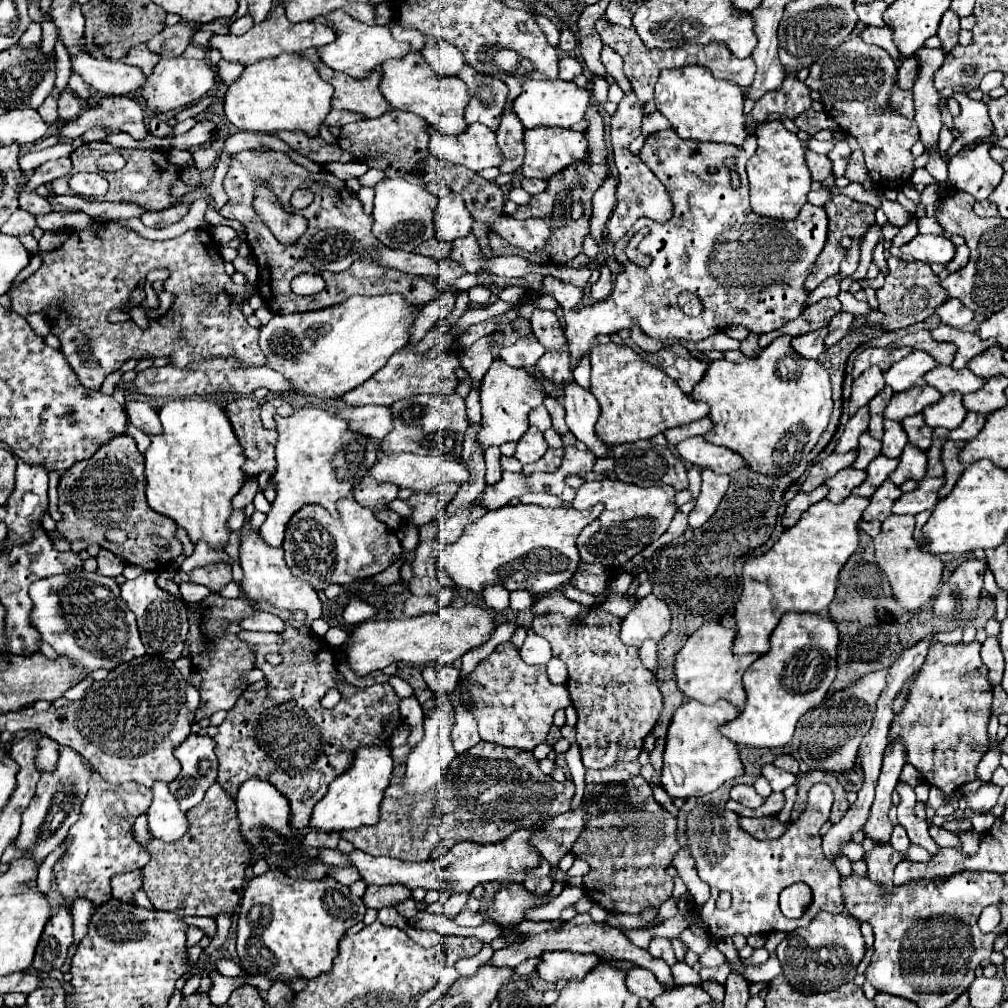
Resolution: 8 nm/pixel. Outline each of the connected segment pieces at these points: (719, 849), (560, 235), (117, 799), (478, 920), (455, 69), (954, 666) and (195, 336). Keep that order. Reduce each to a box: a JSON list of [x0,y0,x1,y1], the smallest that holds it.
[[687,783,845,937],[489,103,611,263],[53,773,153,907],[456,908,483,927],[421,37,465,75],[889,643,993,797],[9,223,265,391]]

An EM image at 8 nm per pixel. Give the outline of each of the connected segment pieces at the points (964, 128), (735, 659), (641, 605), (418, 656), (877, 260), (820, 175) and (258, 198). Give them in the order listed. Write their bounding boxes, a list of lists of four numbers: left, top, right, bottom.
[[948,93,993,161],[675,621,759,709],[621,595,671,647],[345,603,493,677],[873,239,887,277],[805,151,831,181],[253,185,307,243]]

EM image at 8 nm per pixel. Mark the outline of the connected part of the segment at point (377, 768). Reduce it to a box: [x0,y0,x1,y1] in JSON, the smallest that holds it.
[311,747,393,831]

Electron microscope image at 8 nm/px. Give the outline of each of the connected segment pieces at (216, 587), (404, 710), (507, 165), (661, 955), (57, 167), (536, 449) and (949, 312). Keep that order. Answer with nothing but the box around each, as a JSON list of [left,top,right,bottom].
[[189,563,233,593],[399,697,425,749],[497,109,525,173],[649,939,677,965],[27,157,71,189],[515,427,547,465],[935,299,973,327]]

